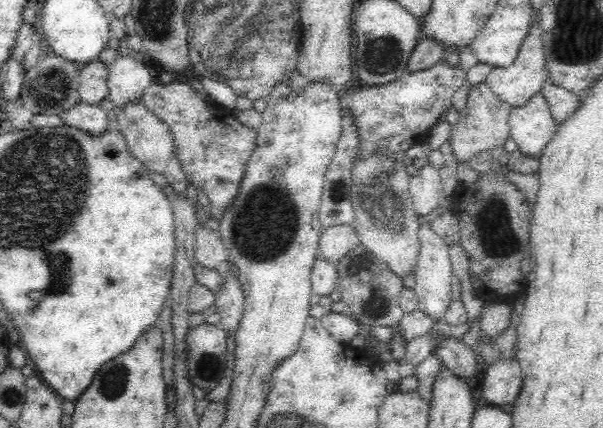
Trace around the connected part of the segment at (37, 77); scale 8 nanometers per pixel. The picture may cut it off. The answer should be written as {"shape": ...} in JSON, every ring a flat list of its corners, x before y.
{"shape":[[52,50,42,54,40,60,25,72,22,84,21,99,24,106,36,113,56,113,66,110,80,102,79,86,81,83,81,67]]}

